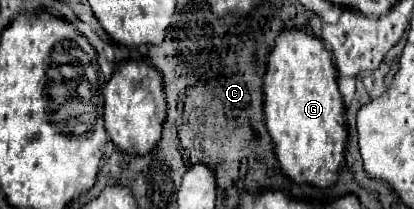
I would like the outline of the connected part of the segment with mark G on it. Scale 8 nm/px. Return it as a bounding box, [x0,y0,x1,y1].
[264,26,348,188]

